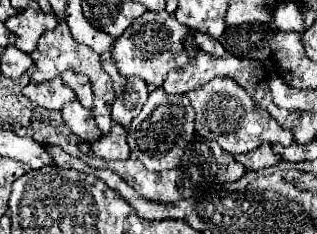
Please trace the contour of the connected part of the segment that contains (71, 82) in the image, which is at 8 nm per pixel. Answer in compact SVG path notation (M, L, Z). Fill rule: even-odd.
M68 70L68 72L64 72L62 74L62 80L64 80L64 84L68 86L68 88L72 88L76 94L78 94L78 102L84 106L84 108L92 108L92 84L88 82L88 78L86 76L82 76L82 74L76 74L76 72L72 72L72 70Z

